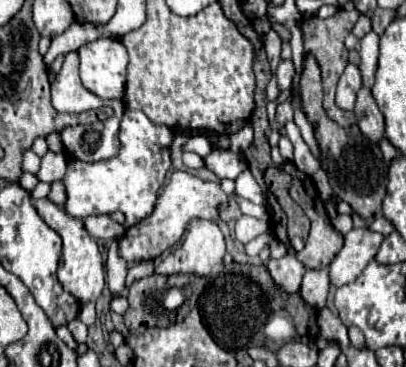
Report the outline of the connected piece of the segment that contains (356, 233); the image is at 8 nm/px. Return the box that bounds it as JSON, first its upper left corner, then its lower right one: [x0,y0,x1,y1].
[329,228,383,288]

